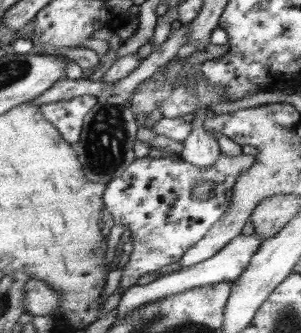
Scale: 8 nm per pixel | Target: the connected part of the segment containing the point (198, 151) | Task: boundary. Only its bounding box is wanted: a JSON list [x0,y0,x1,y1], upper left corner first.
[178,107,222,167]

